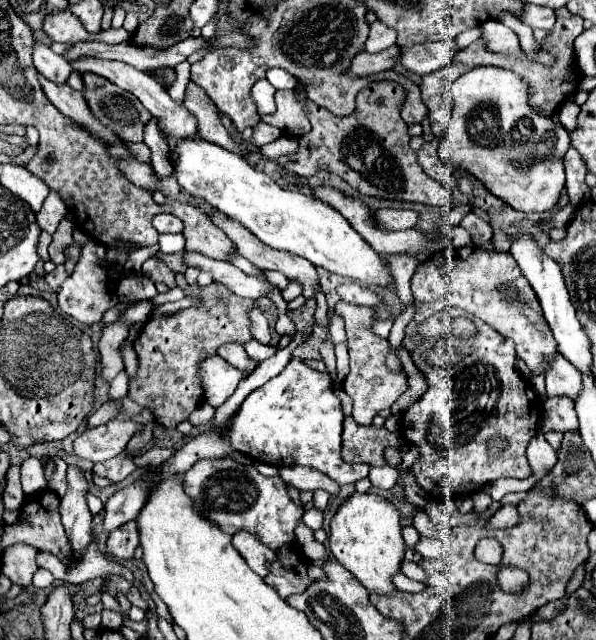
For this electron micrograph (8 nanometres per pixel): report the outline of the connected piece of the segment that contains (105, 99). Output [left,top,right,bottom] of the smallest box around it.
[82,73,152,143]

